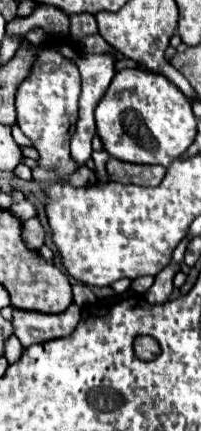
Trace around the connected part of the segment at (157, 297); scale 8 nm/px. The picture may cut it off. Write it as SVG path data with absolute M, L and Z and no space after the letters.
M169 265L169 267L165 267L165 269L155 277L155 283L153 283L151 289L145 293L145 297L147 297L149 303L159 305L159 303L165 303L165 301L167 301L167 297L169 297L171 291L173 291L173 275L175 275L177 271L179 271L179 265Z

